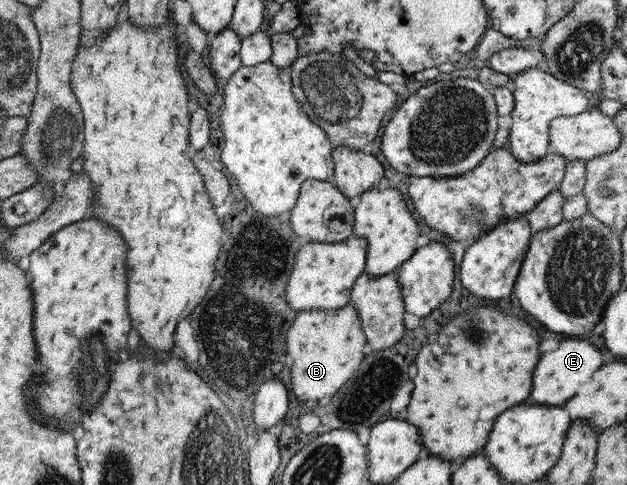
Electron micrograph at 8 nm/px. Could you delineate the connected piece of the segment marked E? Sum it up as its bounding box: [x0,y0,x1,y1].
[528,337,603,406]

